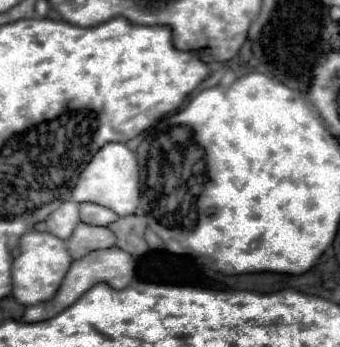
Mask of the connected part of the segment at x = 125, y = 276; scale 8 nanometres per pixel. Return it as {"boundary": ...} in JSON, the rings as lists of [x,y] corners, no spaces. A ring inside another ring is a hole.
{"boundary":[[[117,247],[91,251],[85,257],[75,259],[71,263],[71,267],[69,267],[69,271],[67,271],[67,275],[65,275],[65,279],[63,279],[57,295],[53,299],[49,299],[49,301],[43,301],[43,303],[27,307],[27,311],[23,315],[23,321],[35,323],[35,321],[43,321],[43,319],[55,317],[59,311],[67,309],[71,303],[75,303],[75,299],[79,299],[79,295],[83,295],[83,291],[89,291],[95,283],[109,283],[115,289],[127,287],[135,279],[135,267],[133,265],[135,265],[135,259],[129,253],[125,253],[125,251],[117,249]]]}

